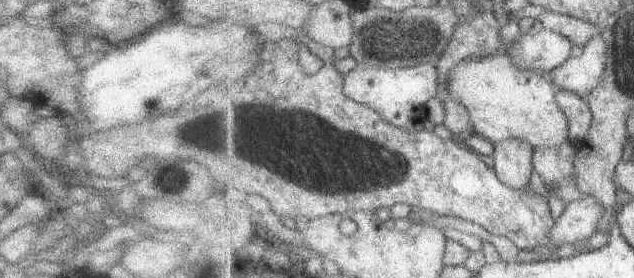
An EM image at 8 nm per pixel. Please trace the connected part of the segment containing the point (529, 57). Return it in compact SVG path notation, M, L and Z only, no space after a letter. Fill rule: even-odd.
M533 28L512 44L509 54L520 69L547 74L571 58L575 45L570 38L558 32Z

